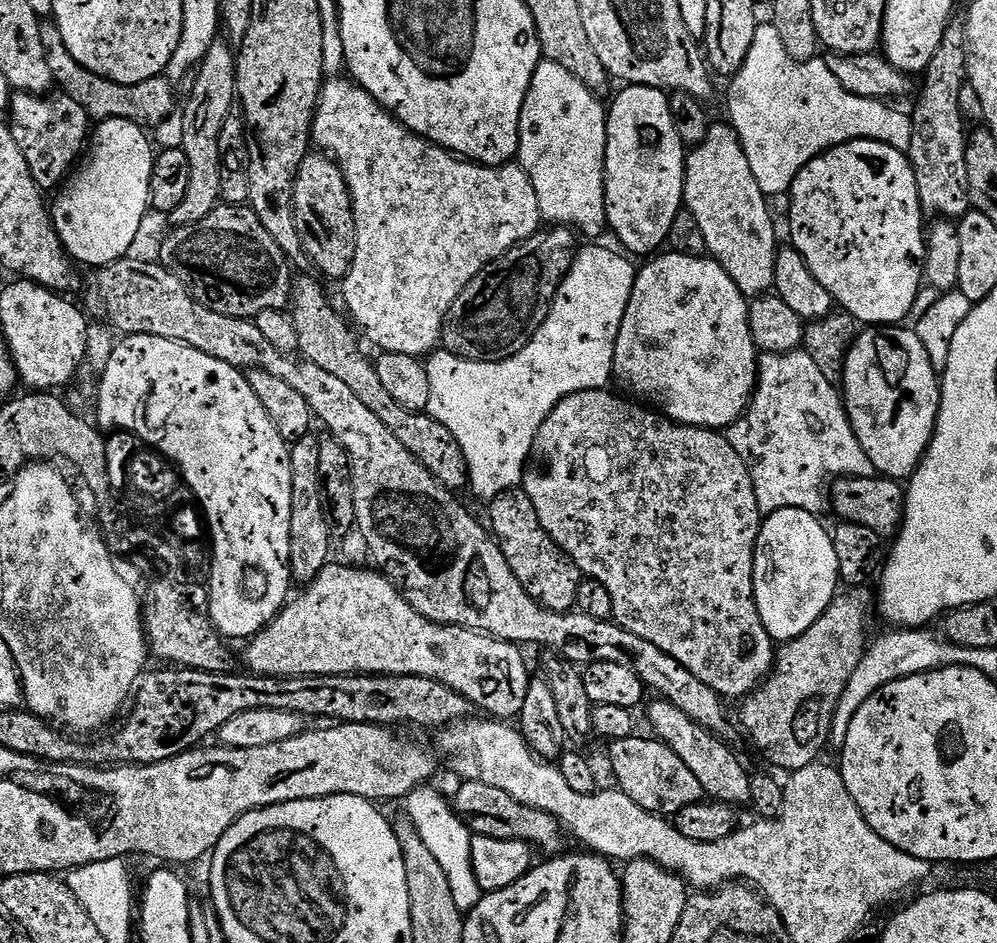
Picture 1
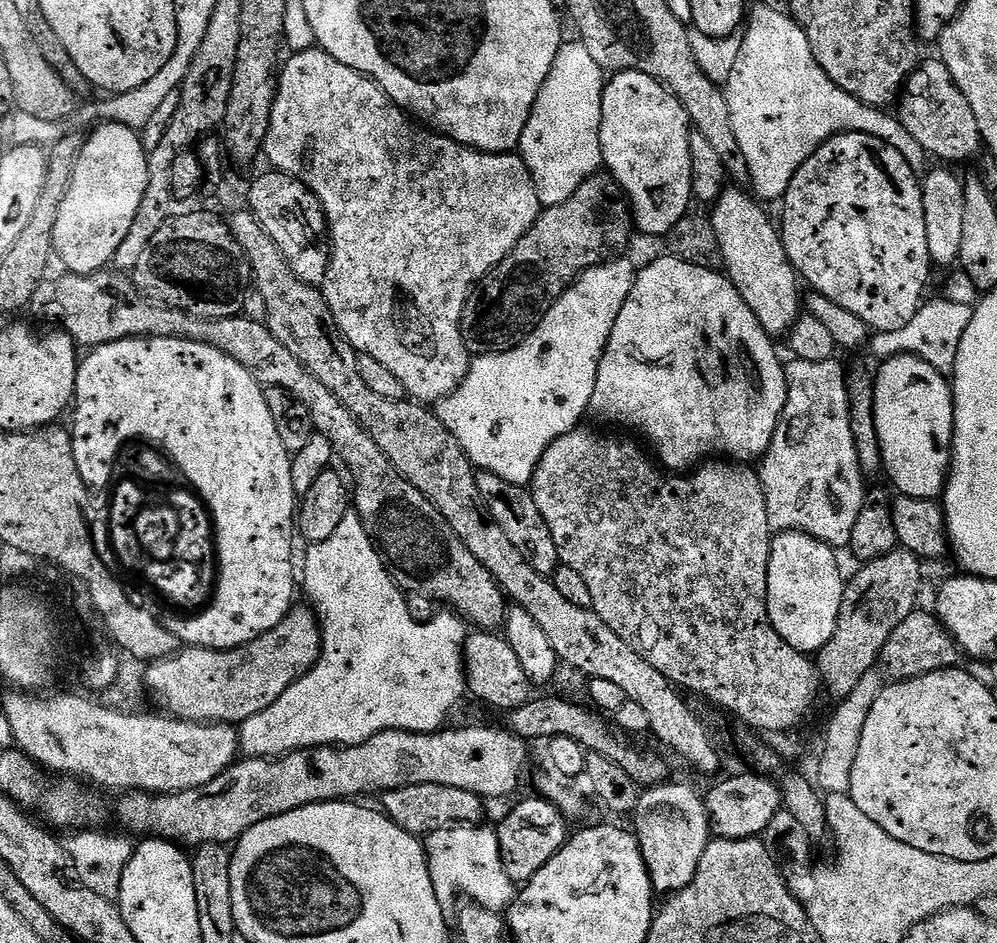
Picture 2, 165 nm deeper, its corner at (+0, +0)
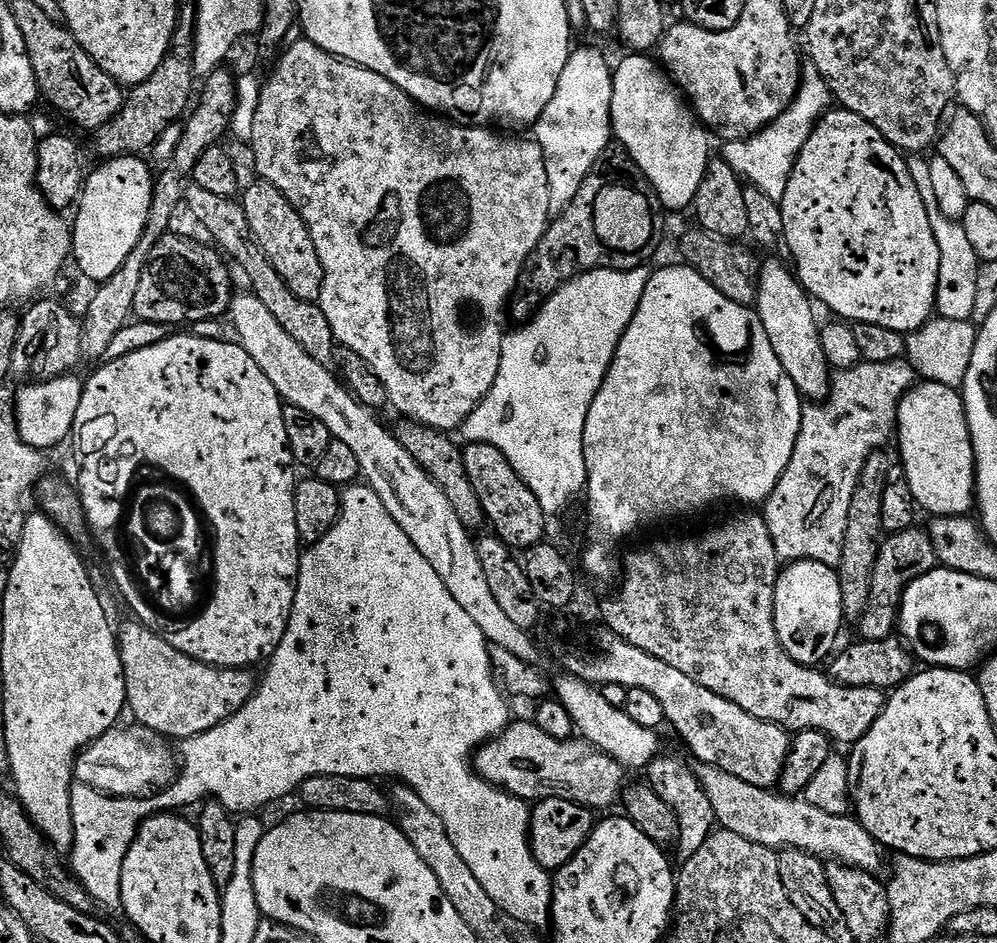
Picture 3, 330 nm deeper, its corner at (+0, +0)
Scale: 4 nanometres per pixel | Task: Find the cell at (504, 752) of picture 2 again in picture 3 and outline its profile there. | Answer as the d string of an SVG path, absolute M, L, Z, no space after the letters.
M531 719L520 720L509 723L504 729L485 744L480 745L474 753L475 772L494 788L501 788L511 796L517 796L519 800L525 802L539 802L542 800L553 800L562 798L575 804L580 804L584 808L599 810L608 808L612 803L621 799L626 787L626 770L614 758L610 758L602 750L588 743L583 738L571 738L559 740L546 734L545 730L540 730Z

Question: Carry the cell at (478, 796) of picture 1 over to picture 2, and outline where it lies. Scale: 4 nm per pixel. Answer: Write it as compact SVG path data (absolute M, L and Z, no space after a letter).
M423 784L422 786L406 786L393 792L383 793L382 811L402 830L417 838L431 837L437 832L457 826L476 826L484 816L485 801L470 790L458 790L458 786L442 786L441 784Z

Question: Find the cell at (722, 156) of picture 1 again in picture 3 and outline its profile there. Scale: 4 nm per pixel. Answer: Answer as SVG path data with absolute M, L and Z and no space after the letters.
M768 260L765 264L763 261L755 282L754 311L766 330L766 338L770 338L770 346L774 346L774 354L778 354L778 362L782 362L782 370L790 374L790 382L794 382L805 401L823 401L830 387L830 369L826 354L822 354L821 325L816 324L812 297L805 292L795 271L791 267L786 268L778 260Z

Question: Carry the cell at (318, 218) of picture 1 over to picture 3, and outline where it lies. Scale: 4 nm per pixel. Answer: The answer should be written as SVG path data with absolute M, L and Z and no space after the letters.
M257 179L255 183L249 188L247 185L242 192L246 222L250 222L252 237L291 292L303 300L319 301L324 271L306 222L302 222L298 210L294 210L291 202L273 184L262 179Z

